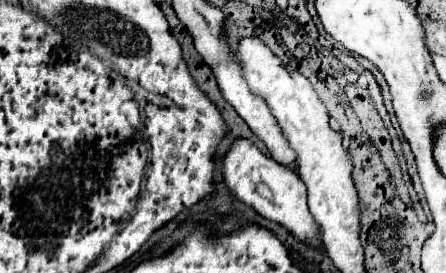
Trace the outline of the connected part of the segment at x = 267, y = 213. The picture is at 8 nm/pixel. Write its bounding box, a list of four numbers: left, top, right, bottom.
[221,137,319,243]

